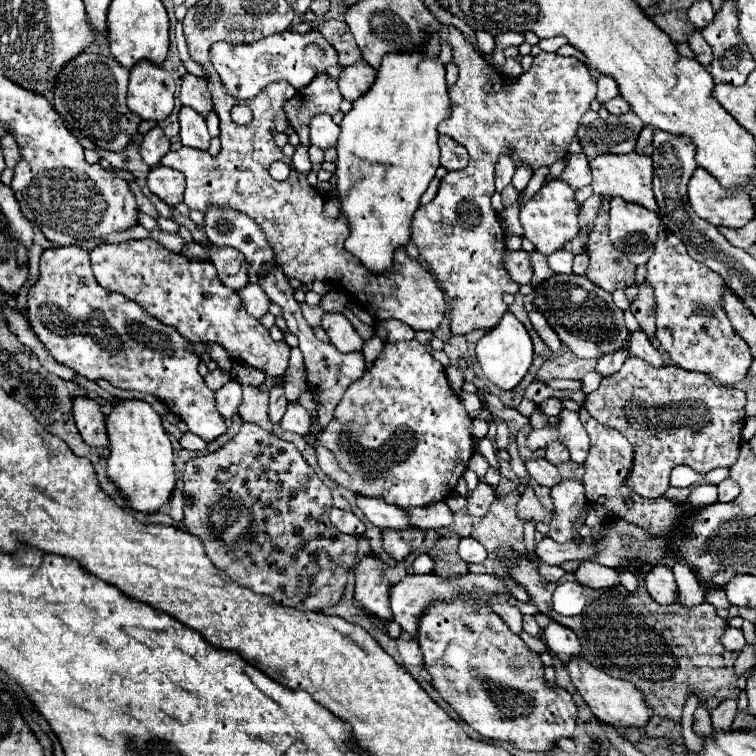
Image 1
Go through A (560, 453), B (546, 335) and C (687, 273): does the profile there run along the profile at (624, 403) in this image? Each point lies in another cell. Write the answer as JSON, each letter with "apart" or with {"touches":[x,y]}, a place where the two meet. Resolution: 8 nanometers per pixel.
{"A":"apart","B":"apart","C":{"touches":[702,373]}}

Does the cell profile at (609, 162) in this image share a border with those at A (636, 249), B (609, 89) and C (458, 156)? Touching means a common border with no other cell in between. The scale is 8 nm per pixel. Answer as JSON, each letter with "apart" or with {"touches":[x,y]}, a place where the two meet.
{"A":{"touches":[635,203]},"B":"apart","C":"apart"}

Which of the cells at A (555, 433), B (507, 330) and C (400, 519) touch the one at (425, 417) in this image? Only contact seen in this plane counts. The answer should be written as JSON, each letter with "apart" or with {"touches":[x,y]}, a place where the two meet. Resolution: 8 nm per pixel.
{"A":"apart","B":"apart","C":{"touches":[383,501]}}

